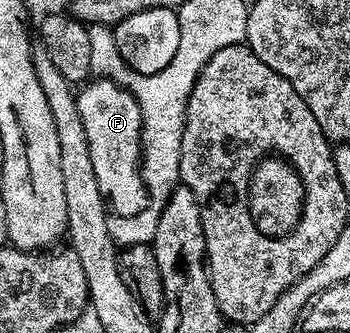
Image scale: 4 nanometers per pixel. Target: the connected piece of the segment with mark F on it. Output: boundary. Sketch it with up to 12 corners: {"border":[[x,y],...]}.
{"border":[[110,79],[77,93],[100,190],[117,217],[150,204],[139,102]]}

